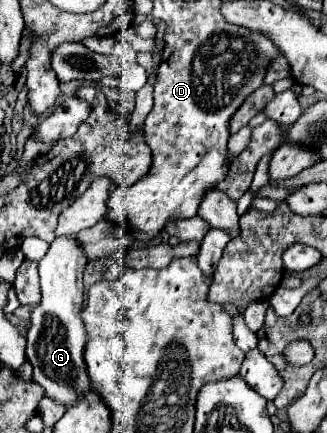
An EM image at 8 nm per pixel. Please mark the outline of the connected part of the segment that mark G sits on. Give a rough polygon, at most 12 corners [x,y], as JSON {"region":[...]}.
{"region":[[76,237],[40,259],[26,357],[66,407],[90,389]]}

